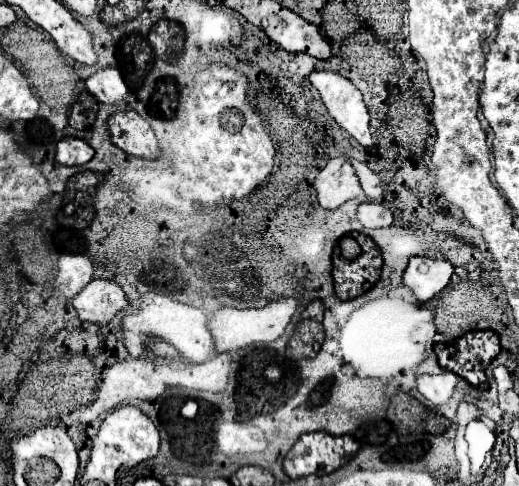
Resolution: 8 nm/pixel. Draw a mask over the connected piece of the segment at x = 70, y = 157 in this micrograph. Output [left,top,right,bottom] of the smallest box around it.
[56,136,94,166]

